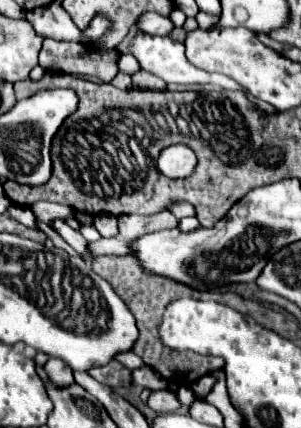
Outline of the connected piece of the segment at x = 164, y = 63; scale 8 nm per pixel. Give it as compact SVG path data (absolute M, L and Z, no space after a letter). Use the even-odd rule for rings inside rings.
M138 31L138 33L136 33L136 37L130 41L128 51L136 57L136 61L140 63L140 69L144 69L144 71L148 71L148 73L152 73L152 75L160 77L160 79L162 79L162 81L166 81L166 83L182 83L182 85L212 83L212 85L220 85L222 89L238 89L238 91L244 91L244 93L250 97L250 101L254 101L254 103L256 103L258 107L262 107L264 111L268 111L268 113L272 113L272 111L274 111L274 107L272 107L272 105L266 105L264 101L260 101L260 99L252 97L252 95L250 95L244 87L240 87L238 83L234 83L230 77L220 75L220 73L208 73L208 71L196 69L196 67L194 67L194 65L186 59L186 55L184 55L184 45L182 45L180 41L174 41L174 39L170 39L170 37L152 37L152 35L146 35L146 33Z

